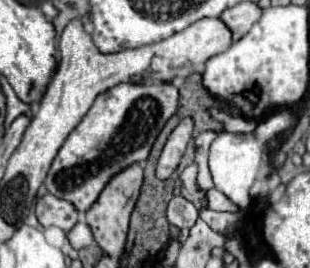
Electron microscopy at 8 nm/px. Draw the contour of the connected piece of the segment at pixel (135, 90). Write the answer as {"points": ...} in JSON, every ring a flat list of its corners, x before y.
{"points":[[121,83,101,93,59,149,45,179,47,191,85,213,117,173,149,157,157,133,177,107,179,89,173,83]]}

